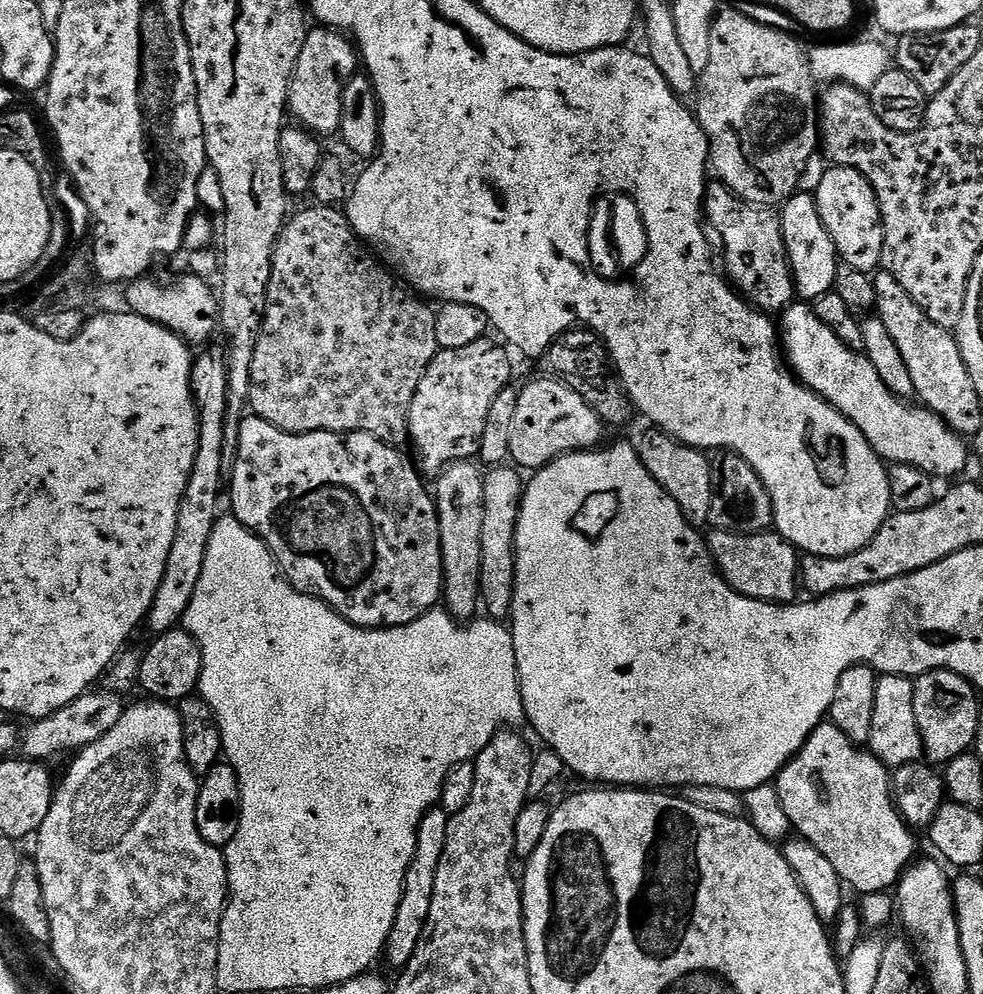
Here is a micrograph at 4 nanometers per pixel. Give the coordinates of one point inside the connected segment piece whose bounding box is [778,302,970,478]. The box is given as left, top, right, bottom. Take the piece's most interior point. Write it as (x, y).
(900, 433)

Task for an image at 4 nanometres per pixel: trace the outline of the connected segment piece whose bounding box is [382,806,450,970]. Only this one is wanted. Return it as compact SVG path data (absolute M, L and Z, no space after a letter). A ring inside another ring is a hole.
M439 806L431 808L422 818L416 835L414 858L406 870L402 898L398 902L398 914L394 914L394 926L388 935L388 943L384 946L383 959L395 970L402 970L410 962L418 942L422 938L422 930L426 926L426 918L430 914L430 902L434 898L434 878L438 874L438 862L442 862L442 850L446 846L446 830L450 813Z

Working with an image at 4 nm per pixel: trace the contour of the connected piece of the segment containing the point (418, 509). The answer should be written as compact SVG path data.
M245 415L240 421L240 429L234 445L236 461L230 464L230 482L232 478L232 508L231 515L242 522L244 528L249 528L264 545L272 551L279 571L285 580L299 592L315 596L317 600L329 604L342 618L346 618L359 628L393 628L406 626L422 614L431 612L441 603L444 590L444 571L442 570L442 546L438 530L438 514L433 493L423 484L421 473L411 459L400 453L399 447L385 444L369 432L311 432L310 434L294 434L278 430L270 422L260 416Z

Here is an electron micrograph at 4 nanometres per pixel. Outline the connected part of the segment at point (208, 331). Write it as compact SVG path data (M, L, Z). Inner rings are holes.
M183 274L169 284L159 284L152 278L127 281L123 289L127 311L135 312L137 316L150 322L158 322L175 336L181 336L189 346L204 344L212 335L217 335L220 322L220 302L213 285L207 280L191 274Z

